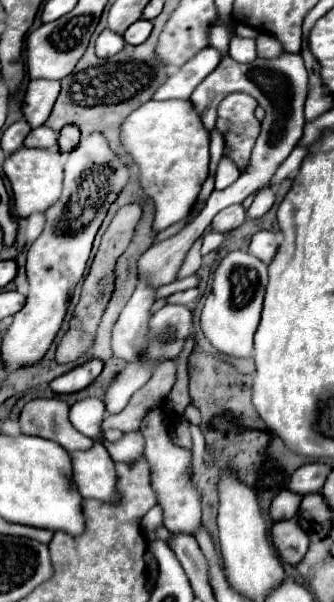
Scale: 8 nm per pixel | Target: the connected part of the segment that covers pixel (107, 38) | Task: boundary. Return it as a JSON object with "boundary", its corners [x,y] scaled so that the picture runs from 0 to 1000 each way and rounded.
{"boundary":[[[308,50],[284,70],[284,86],[290,86],[290,93],[320,96],[320,93],[350,90],[368,76],[374,76],[374,66],[356,56],[344,56],[332,50]]]}

